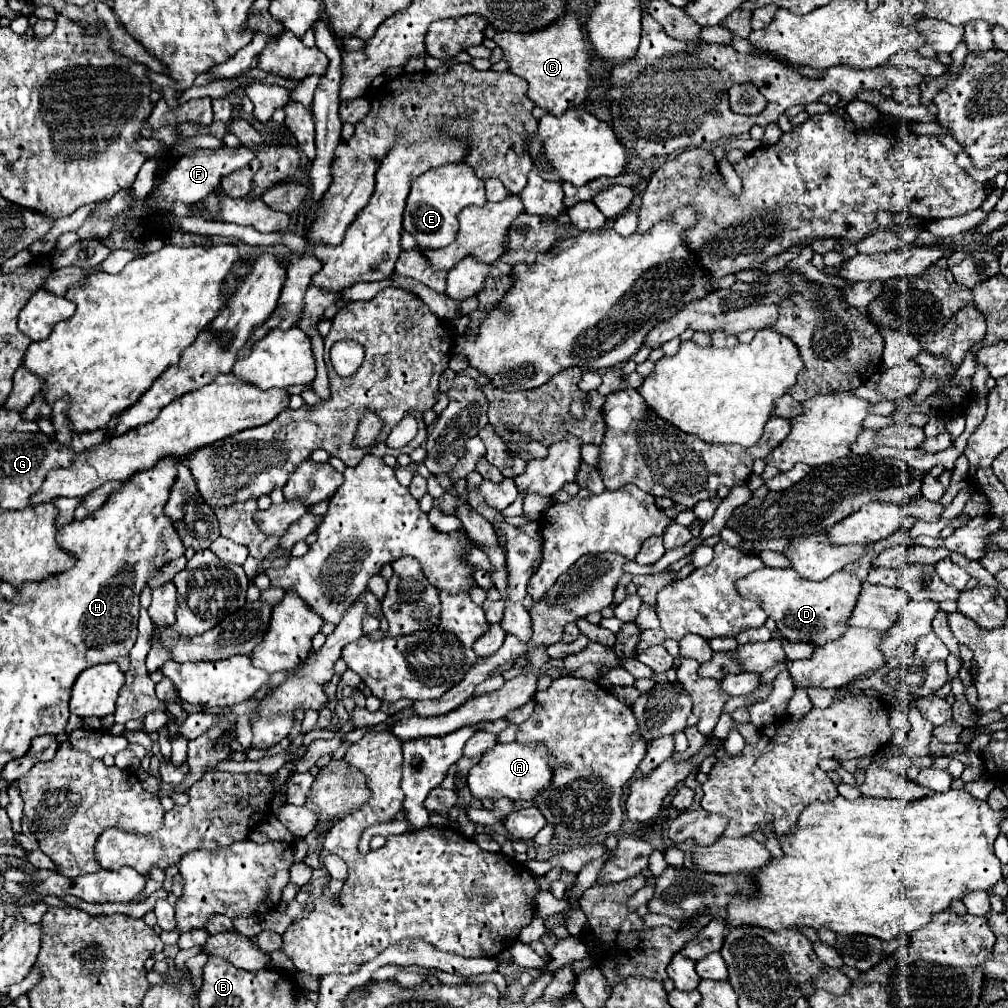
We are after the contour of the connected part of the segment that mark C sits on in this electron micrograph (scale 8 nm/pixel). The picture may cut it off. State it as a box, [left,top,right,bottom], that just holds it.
[493,10,593,116]

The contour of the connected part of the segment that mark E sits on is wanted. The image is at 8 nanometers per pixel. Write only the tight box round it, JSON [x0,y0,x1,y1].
[403,162,487,248]

